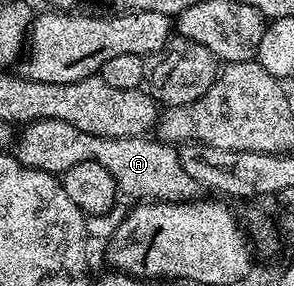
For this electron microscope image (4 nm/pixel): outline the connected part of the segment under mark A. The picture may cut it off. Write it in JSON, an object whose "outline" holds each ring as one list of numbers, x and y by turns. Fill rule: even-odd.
{"outline":[[40,120,31,122,21,127,22,135,18,138,18,150,16,157,25,166,31,166,37,170,43,170,55,176,61,176,72,164,84,164,95,162,104,168,112,176,112,180,118,185,119,191,130,198,138,198,139,203,144,202,188,202,199,197,200,187,184,168,178,159,178,150,169,142,159,142,150,136,140,138,105,138,104,136,92,136,88,132,80,132,80,128,72,128,72,124,64,124,64,120]]}

